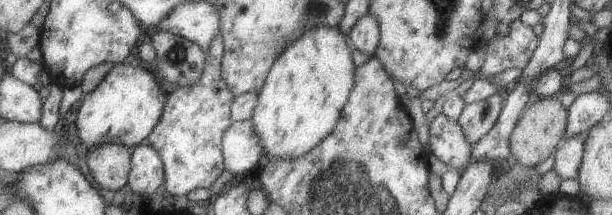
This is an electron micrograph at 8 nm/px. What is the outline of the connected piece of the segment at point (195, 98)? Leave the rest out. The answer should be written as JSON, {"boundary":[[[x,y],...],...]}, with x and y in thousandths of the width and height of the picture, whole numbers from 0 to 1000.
{"boundary":[[[355,153],[345,200],[342,200],[342,256],[333,260],[335,302],[332,302],[328,358],[315,395],[291,400],[283,433],[270,442],[271,460],[270,479],[266,479],[263,544],[243,614],[243,628],[237,637],[237,665],[243,665],[240,674],[250,684],[263,735],[268,795],[266,870],[279,907],[302,912],[314,879],[325,879],[327,870],[342,874],[345,851],[358,823],[366,786],[361,660],[364,614],[379,567],[376,549],[376,488],[382,451],[359,353],[363,256],[363,172],[359,153]]]}

